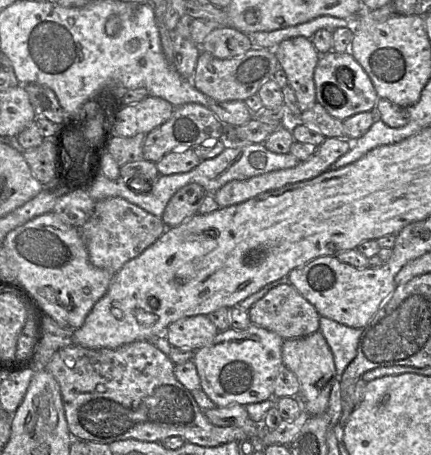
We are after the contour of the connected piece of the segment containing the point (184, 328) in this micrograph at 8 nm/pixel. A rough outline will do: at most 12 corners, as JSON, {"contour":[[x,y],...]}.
{"contour":[[207,315],[182,318],[165,332],[171,346],[198,350],[219,330]]}

